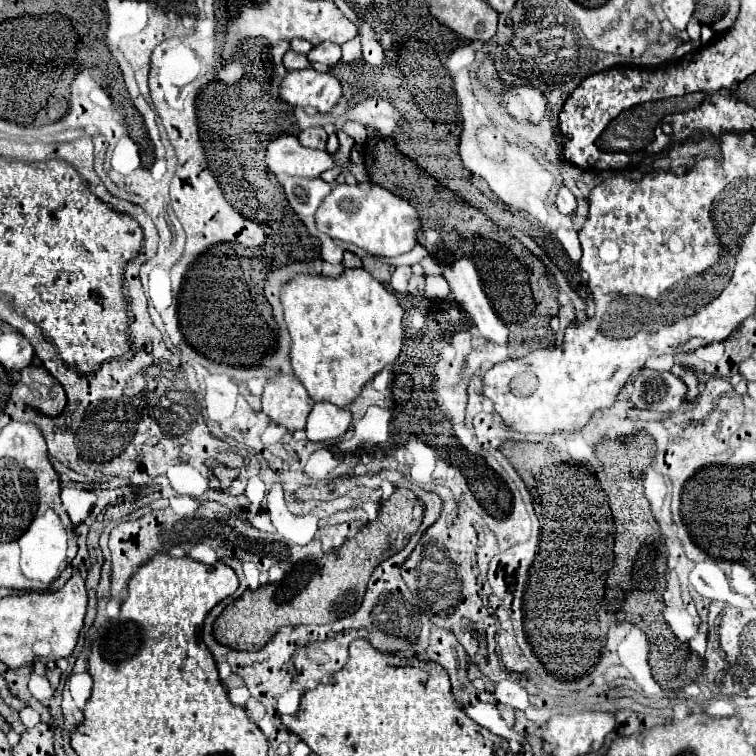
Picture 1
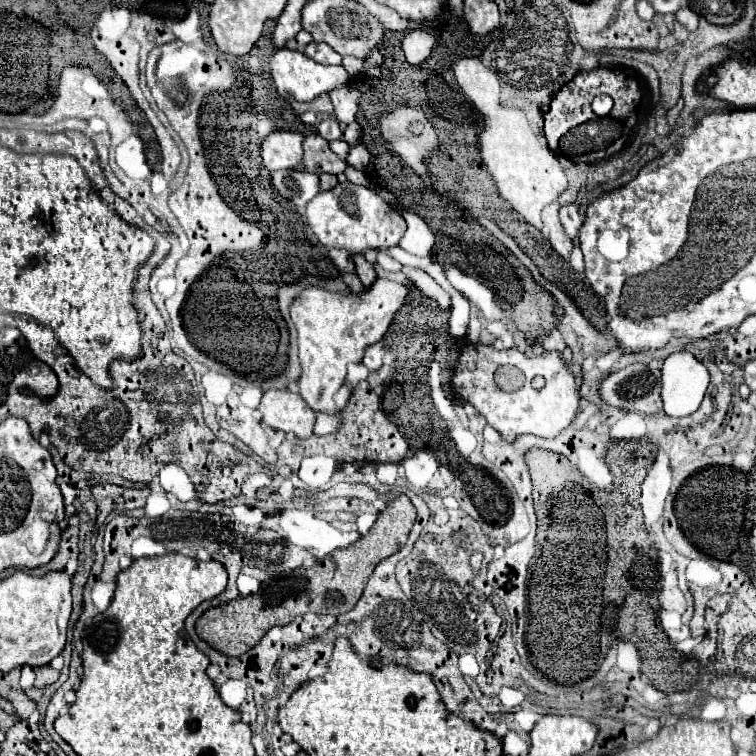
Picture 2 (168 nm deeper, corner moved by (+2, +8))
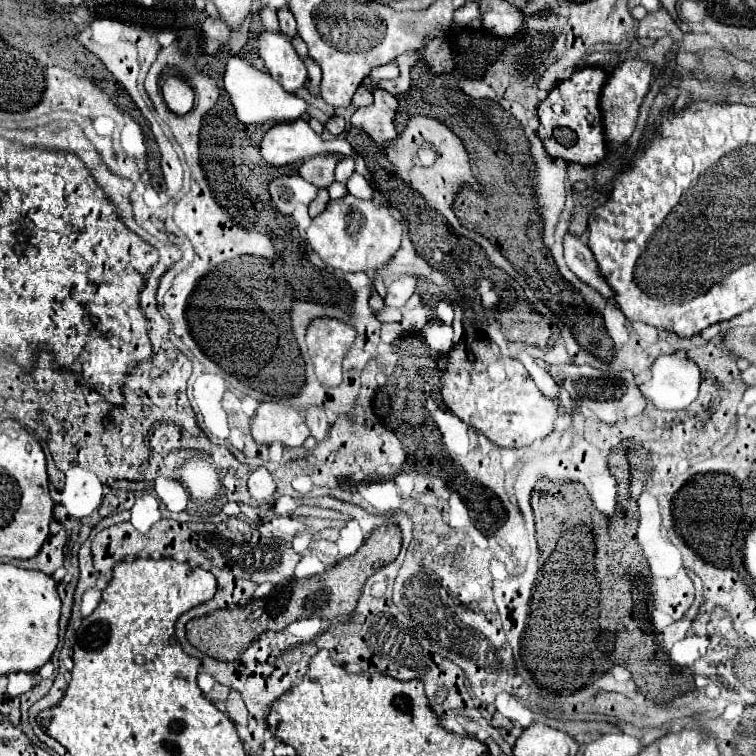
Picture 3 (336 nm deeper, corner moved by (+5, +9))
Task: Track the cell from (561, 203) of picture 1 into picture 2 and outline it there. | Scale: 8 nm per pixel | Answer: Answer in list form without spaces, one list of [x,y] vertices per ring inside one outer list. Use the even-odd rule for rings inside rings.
[[[570,202],[570,204],[566,204],[566,206],[560,208],[560,222],[562,222],[566,234],[568,234],[572,240],[576,240],[578,228],[582,226],[582,216],[580,216],[580,212],[578,212],[578,204],[576,204],[576,202]]]

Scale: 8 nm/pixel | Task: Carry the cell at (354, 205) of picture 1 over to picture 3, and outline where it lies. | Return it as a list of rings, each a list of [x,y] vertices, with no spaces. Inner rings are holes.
[[[347,195],[341,201],[331,201],[307,229],[307,241],[313,241],[313,251],[329,267],[341,269],[345,273],[367,273],[383,269],[399,249],[401,235],[403,225],[393,219],[387,207],[377,207],[373,201],[361,201],[353,195]]]

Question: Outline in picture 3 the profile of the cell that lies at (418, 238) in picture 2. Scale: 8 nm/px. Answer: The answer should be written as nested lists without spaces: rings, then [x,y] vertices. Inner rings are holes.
[[[297,119],[293,123],[277,123],[277,125],[273,125],[263,135],[263,141],[261,141],[261,155],[263,155],[263,159],[269,165],[275,165],[275,167],[289,165],[289,163],[295,163],[295,161],[303,161],[303,159],[307,159],[311,155],[317,155],[317,153],[331,153],[343,156],[353,155],[356,160],[355,171],[363,175],[365,179],[371,179],[362,157],[353,150],[347,141],[343,141],[343,139],[324,141],[309,127],[309,123],[303,121],[303,119]]]

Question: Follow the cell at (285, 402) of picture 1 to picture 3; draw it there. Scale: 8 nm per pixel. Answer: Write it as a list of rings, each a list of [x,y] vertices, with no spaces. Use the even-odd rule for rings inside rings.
[[[261,403],[253,421],[251,421],[251,435],[257,445],[271,445],[271,443],[281,443],[285,447],[301,447],[305,439],[309,437],[309,429],[299,415],[299,411],[279,405],[279,403]]]

